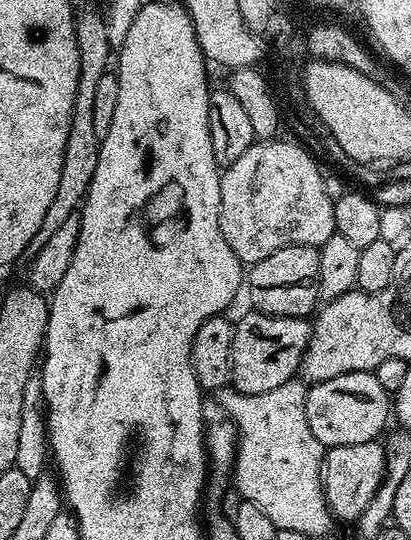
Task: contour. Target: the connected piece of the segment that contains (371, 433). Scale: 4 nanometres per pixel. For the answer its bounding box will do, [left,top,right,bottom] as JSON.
[305,371,391,450]

